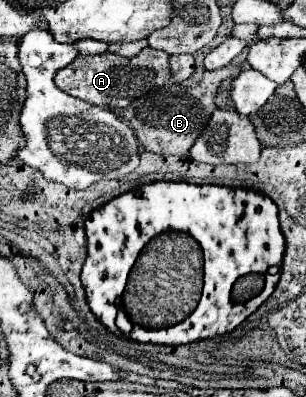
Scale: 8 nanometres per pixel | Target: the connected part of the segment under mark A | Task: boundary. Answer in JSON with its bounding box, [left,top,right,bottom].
[56,47,172,107]

